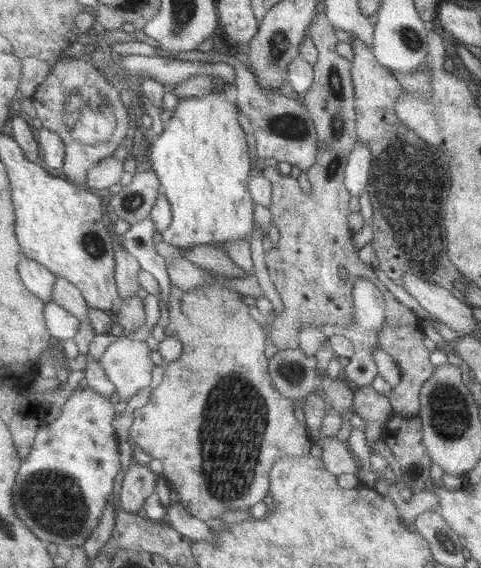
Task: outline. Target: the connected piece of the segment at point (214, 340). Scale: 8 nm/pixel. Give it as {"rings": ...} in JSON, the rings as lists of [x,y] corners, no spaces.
{"rings":[[[206,285],[197,288],[193,293],[185,293],[174,286],[171,296],[168,300],[168,311],[171,314],[171,324],[167,326],[167,334],[169,336],[179,336],[185,342],[185,353],[183,358],[170,364],[165,372],[161,385],[153,390],[150,401],[144,406],[135,410],[134,424],[129,432],[129,442],[137,443],[145,452],[153,456],[153,458],[162,461],[165,466],[163,476],[165,476],[168,484],[178,492],[180,492],[180,501],[186,509],[189,509],[194,515],[201,520],[213,520],[213,518],[223,518],[221,513],[224,511],[247,510],[250,511],[253,506],[257,506],[271,499],[272,492],[272,470],[273,466],[283,458],[283,456],[291,456],[291,458],[301,458],[312,453],[315,440],[317,437],[312,431],[299,422],[299,415],[295,413],[295,402],[288,396],[281,394],[279,389],[273,382],[271,376],[271,364],[265,350],[269,346],[269,332],[266,326],[261,325],[251,316],[249,305],[243,302],[242,297],[245,294],[235,290],[236,285],[229,288],[228,285]]]}

